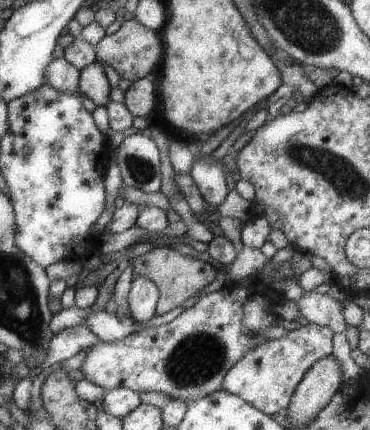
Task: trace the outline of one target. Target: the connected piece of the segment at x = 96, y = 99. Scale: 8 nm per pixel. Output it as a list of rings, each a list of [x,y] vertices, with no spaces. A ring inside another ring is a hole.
[[[95,60],[80,71],[78,90],[95,107],[103,107],[109,102],[110,86],[107,82],[103,65],[103,63]]]

